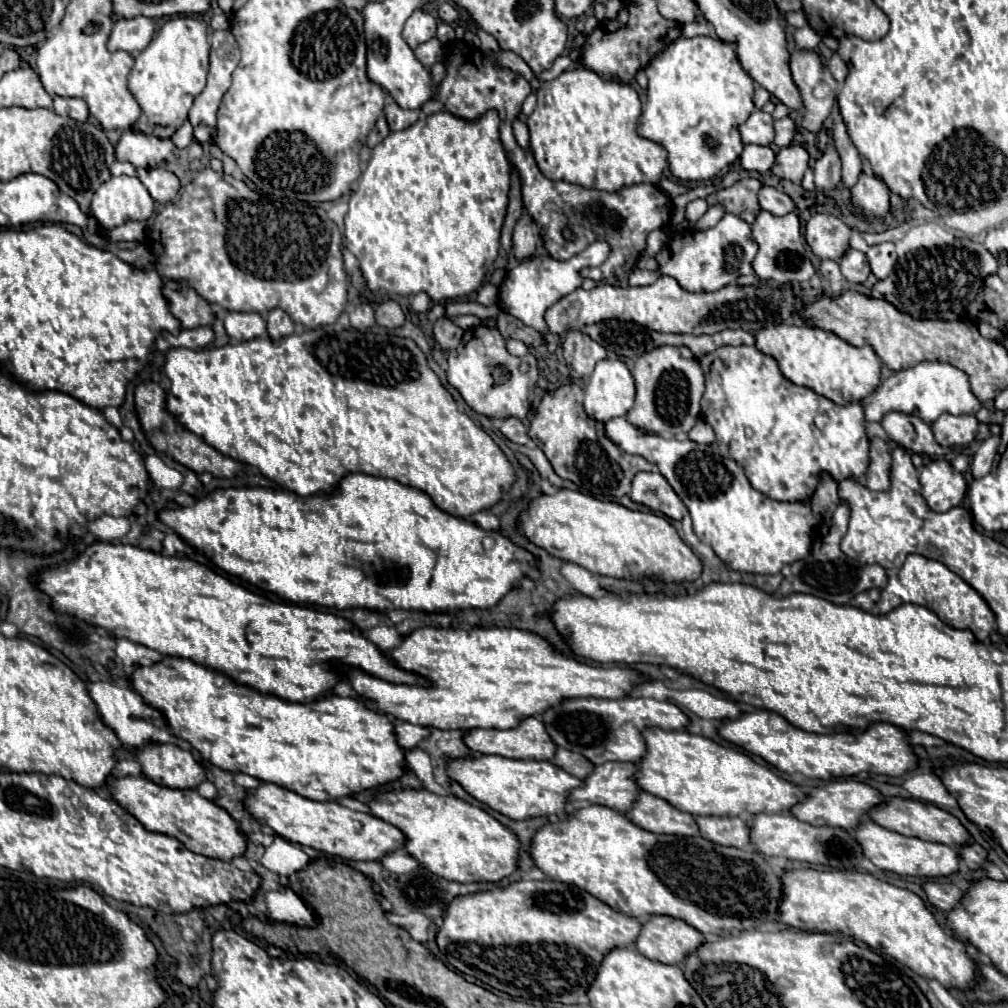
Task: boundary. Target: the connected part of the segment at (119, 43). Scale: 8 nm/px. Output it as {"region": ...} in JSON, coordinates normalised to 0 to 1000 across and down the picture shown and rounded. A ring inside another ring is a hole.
{"region":[[[135,16],[129,20],[119,18],[109,34],[107,50],[123,50],[123,52],[139,52],[143,50],[153,36],[153,22],[145,16]]]}

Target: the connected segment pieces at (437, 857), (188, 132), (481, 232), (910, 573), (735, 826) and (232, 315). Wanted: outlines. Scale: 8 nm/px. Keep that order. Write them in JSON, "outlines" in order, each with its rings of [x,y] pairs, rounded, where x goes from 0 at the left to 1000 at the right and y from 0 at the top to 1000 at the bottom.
{"outlines":[[[[389,784],[369,792],[371,810],[403,827],[403,845],[423,863],[450,875],[496,875],[514,859],[516,833],[482,804],[452,790],[435,790],[425,784]]],[[[183,121],[183,123],[173,131],[173,143],[175,143],[175,147],[185,147],[190,139],[192,139],[192,135],[190,135],[190,125],[188,125],[187,121]]],[[[438,109],[438,111],[423,115],[421,119],[415,119],[413,123],[409,123],[403,129],[387,131],[369,149],[369,157],[367,157],[363,169],[357,175],[355,188],[347,194],[347,208],[345,208],[343,218],[341,218],[341,224],[343,224],[341,226],[343,246],[349,252],[353,252],[353,256],[357,258],[357,266],[359,266],[361,278],[363,278],[367,288],[383,288],[383,290],[397,292],[397,294],[407,294],[407,292],[423,290],[429,298],[437,300],[437,298],[444,298],[444,296],[464,294],[464,292],[468,292],[468,290],[472,290],[476,286],[484,266],[490,262],[490,258],[494,254],[496,226],[498,226],[498,220],[500,220],[500,214],[502,214],[504,188],[506,188],[506,161],[504,161],[502,149],[500,149],[500,145],[496,141],[494,123],[496,123],[496,117],[494,117],[492,109],[484,109],[482,113],[478,113],[472,119],[460,119],[460,117],[454,117],[454,115]]],[[[903,550],[899,558],[895,560],[895,563],[881,573],[881,579],[875,585],[875,593],[871,595],[871,605],[873,609],[881,609],[883,605],[899,597],[923,603],[925,607],[931,609],[931,613],[937,619],[944,623],[964,625],[970,635],[978,635],[988,617],[986,607],[982,605],[980,597],[962,579],[958,579],[950,569],[940,565],[935,558],[923,556],[913,550]]],[[[692,810],[694,827],[700,833],[708,833],[716,839],[738,841],[744,839],[744,819],[736,812],[712,812],[712,810]]],[[[226,310],[224,329],[232,337],[250,337],[264,331],[264,317],[254,310]]]]}

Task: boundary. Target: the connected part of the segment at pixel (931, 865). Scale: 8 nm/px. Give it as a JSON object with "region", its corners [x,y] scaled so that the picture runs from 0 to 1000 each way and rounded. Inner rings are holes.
{"region":[[[855,813],[855,817],[847,823],[847,829],[851,829],[851,835],[857,841],[857,849],[863,851],[871,861],[889,865],[893,869],[911,869],[911,871],[933,871],[942,869],[950,865],[952,859],[952,847],[937,837],[919,835],[913,831],[901,831],[891,825],[885,825],[881,821],[875,821],[867,813]]]}

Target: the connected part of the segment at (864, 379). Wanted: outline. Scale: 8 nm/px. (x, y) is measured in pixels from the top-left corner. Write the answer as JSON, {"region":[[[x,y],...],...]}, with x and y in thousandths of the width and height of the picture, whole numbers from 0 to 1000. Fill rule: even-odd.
{"region":[[[772,321],[756,325],[750,331],[750,345],[770,355],[774,369],[788,381],[806,385],[810,391],[823,395],[829,401],[855,399],[873,381],[873,355],[865,343],[849,345],[827,329],[819,329],[806,323],[782,323]]]}

